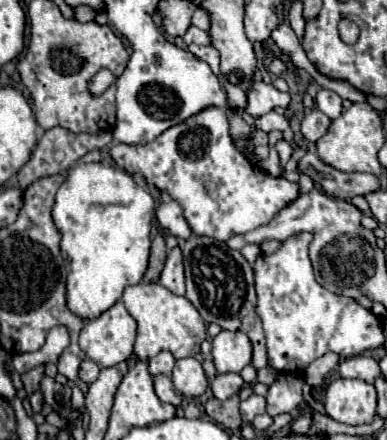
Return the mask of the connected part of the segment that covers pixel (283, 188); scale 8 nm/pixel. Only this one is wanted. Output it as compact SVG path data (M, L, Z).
M212 107L190 117L186 123L166 129L152 143L116 143L110 147L110 157L126 173L140 177L148 187L156 187L174 199L182 207L194 235L228 241L232 235L268 225L268 221L272 221L288 201L296 201L300 193L298 183L264 175L250 163L232 145L228 127L226 113Z

